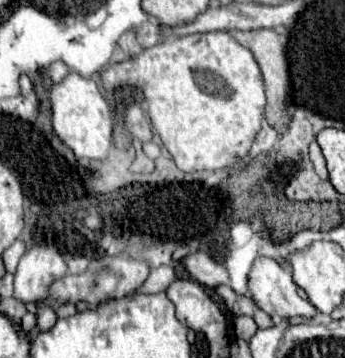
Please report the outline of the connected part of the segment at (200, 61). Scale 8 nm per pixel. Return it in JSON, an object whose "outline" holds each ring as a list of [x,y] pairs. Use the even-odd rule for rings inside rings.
{"outline":[[[227,31],[195,33],[157,43],[149,49],[143,49],[139,55],[129,57],[127,61],[113,63],[105,71],[101,71],[101,81],[107,91],[115,91],[119,87],[139,87],[143,91],[153,127],[161,135],[161,141],[171,153],[177,167],[187,173],[221,171],[227,167],[235,167],[247,157],[247,151],[251,149],[265,117],[267,99],[263,73],[253,53]]]}

